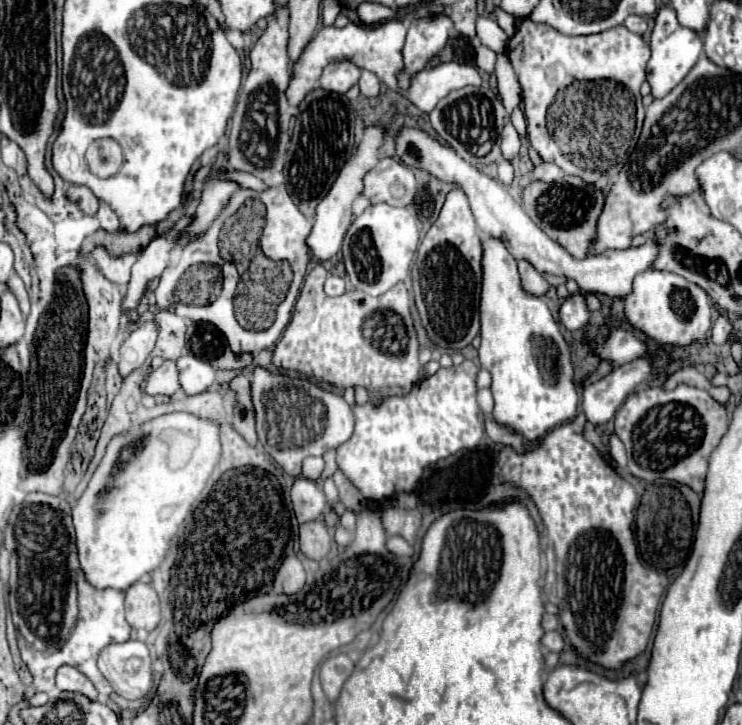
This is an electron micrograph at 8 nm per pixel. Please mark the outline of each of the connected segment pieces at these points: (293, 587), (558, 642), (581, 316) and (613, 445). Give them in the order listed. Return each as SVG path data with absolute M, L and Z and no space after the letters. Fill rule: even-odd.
M286 557L276 573L274 579L274 591L276 593L284 593L284 595L292 595L298 593L304 587L304 567L300 563L298 557Z
M546 631L544 639L542 639L542 645L550 651L562 651L564 649L564 637L560 631Z
M584 293L570 295L560 307L560 321L568 331L580 331L590 321L590 309Z
M616 435L610 436L609 451L618 466L625 467L627 465L628 459L624 445Z

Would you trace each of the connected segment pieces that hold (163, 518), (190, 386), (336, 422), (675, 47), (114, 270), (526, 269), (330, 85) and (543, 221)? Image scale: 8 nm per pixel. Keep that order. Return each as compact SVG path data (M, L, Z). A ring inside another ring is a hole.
M170 413L162 415L146 425L142 425L140 435L130 439L127 433L113 437L106 449L106 455L96 469L94 477L88 483L84 495L76 501L72 509L74 527L76 527L76 547L80 567L86 575L86 581L96 589L118 589L124 591L136 583L142 575L156 569L170 545L170 539L176 535L180 523L192 509L192 503L202 493L206 479L220 459L220 441L218 425L212 421L198 419L190 413ZM127 446L134 451L132 459L120 461L120 452Z
M180 357L176 363L180 373L180 385L188 395L204 393L214 385L216 371L208 363L196 357Z
M256 367L252 371L252 401L264 451L292 477L300 475L302 461L308 455L324 455L328 449L340 447L354 431L352 407L338 393L326 391L306 377L288 377Z
M662 7L656 15L656 25L652 29L652 39L650 39L650 49L652 57L648 61L648 83L652 87L652 95L656 99L664 97L670 93L694 67L694 63L702 55L702 37L696 31L690 31L688 27L682 27L678 23L676 11L672 7Z
M96 247L94 251L88 253L88 257L98 267L98 271L102 271L102 275L106 275L106 279L110 279L112 283L116 283L120 287L124 287L128 283L130 267L136 261L136 255L112 257L104 247Z
M518 261L518 271L522 277L522 287L532 293L532 295L546 295L550 291L550 283L546 283L546 279L542 279L542 275L538 275L538 271L534 271L534 267L530 267L530 263L526 261Z
M338 61L324 67L320 75L320 87L334 93L346 93L360 77L360 69L350 61Z
M564 175L562 179L554 183L544 183L544 181L532 181L524 189L524 211L528 217L556 243L560 243L564 249L568 249L576 259L584 259L590 253L590 247L594 247L596 239L596 225L598 225L598 215L602 213L604 207L604 193L596 189L592 183L586 183L578 177Z

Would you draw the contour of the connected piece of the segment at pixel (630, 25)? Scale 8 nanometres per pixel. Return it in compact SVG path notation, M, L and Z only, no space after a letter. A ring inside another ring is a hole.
M630 15L630 17L624 21L624 25L626 25L628 31L632 31L632 33L636 33L636 35L642 35L642 33L646 31L646 21L644 21L644 17L640 17L640 15Z

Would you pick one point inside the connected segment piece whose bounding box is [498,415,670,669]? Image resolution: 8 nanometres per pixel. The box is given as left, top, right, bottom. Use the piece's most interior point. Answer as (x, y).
(607, 599)

